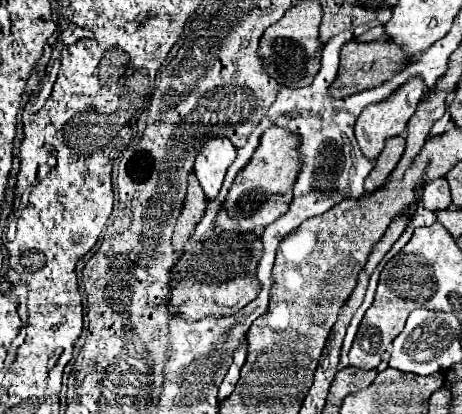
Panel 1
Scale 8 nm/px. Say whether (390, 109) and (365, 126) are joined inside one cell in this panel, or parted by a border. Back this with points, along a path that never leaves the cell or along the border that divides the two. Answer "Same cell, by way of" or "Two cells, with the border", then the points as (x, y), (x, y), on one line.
Same cell, by way of (377, 117)

